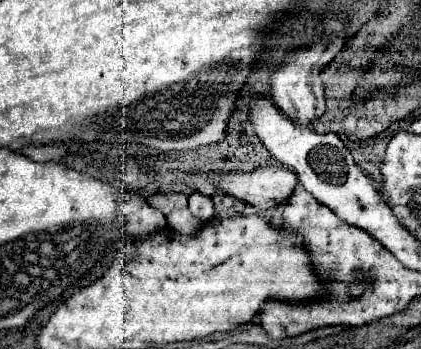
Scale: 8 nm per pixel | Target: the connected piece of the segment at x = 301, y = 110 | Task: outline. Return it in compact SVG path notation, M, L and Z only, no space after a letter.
M341 42L335 44L315 44L307 50L297 50L297 52L287 52L285 64L281 66L269 66L273 72L271 76L271 88L273 88L273 100L277 108L293 122L301 126L309 126L315 122L317 116L323 116L326 109L326 97L324 85L319 77L321 70L337 56L337 52L343 48Z

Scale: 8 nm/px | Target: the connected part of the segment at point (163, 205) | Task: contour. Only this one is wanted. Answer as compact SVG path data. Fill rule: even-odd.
M155 194L151 198L147 198L147 202L157 208L159 212L163 212L165 216L169 216L175 208L187 208L187 194Z

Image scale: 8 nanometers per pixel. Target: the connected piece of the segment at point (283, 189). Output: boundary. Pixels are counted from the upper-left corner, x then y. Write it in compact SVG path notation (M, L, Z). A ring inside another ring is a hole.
M265 166L249 172L213 172L211 178L223 196L251 204L257 210L285 204L297 184L297 176L283 166Z

